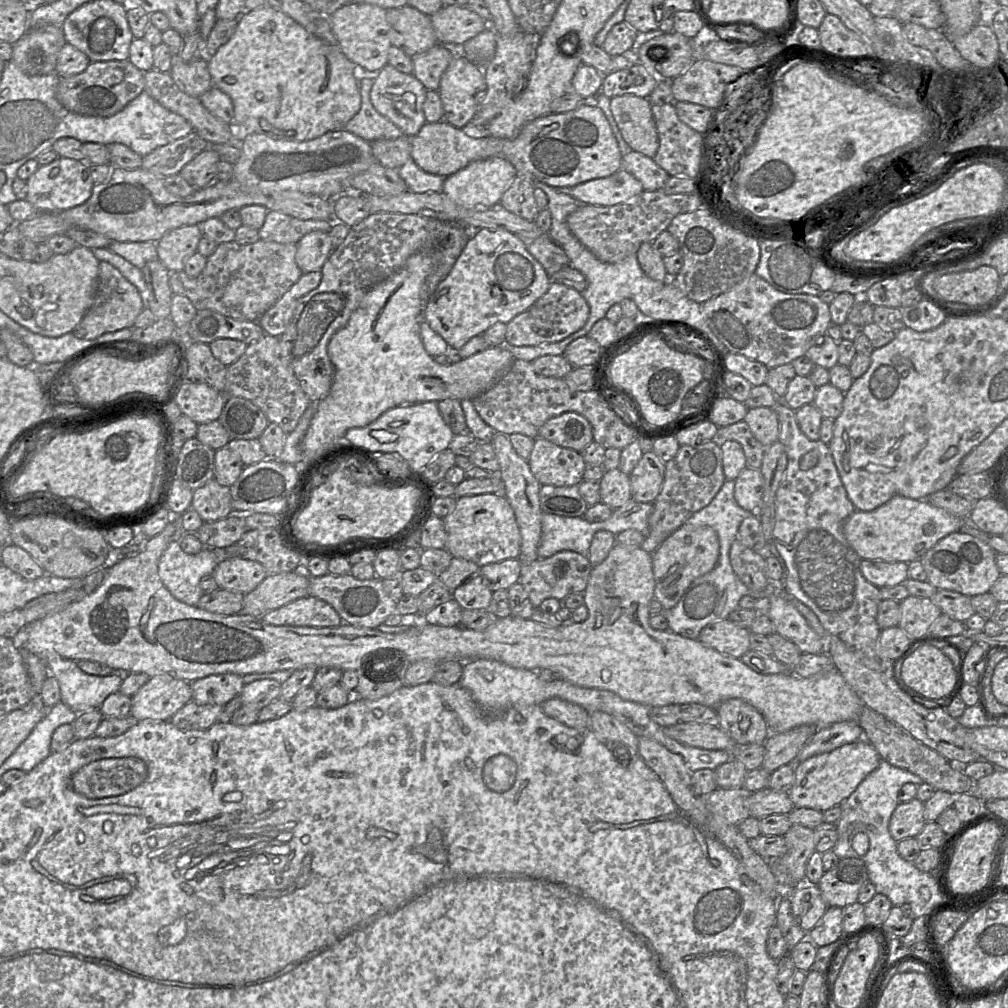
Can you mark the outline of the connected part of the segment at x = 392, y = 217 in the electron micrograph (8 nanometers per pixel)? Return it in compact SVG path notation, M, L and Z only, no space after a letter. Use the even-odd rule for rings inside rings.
M401 213L371 214L350 227L343 243L324 263L319 286L300 298L287 330L277 336L282 358L291 365L310 401L321 401L330 392L334 366L328 356L328 343L347 324L366 292L402 268L409 257L424 252L432 259L432 270L426 279L430 297L450 273L471 234L472 230L460 224Z

